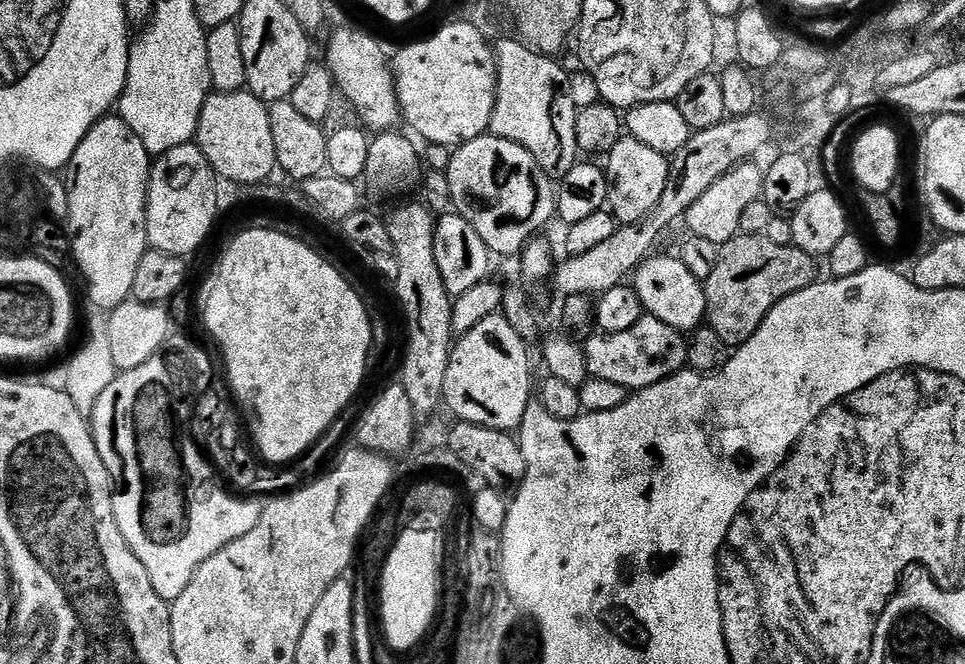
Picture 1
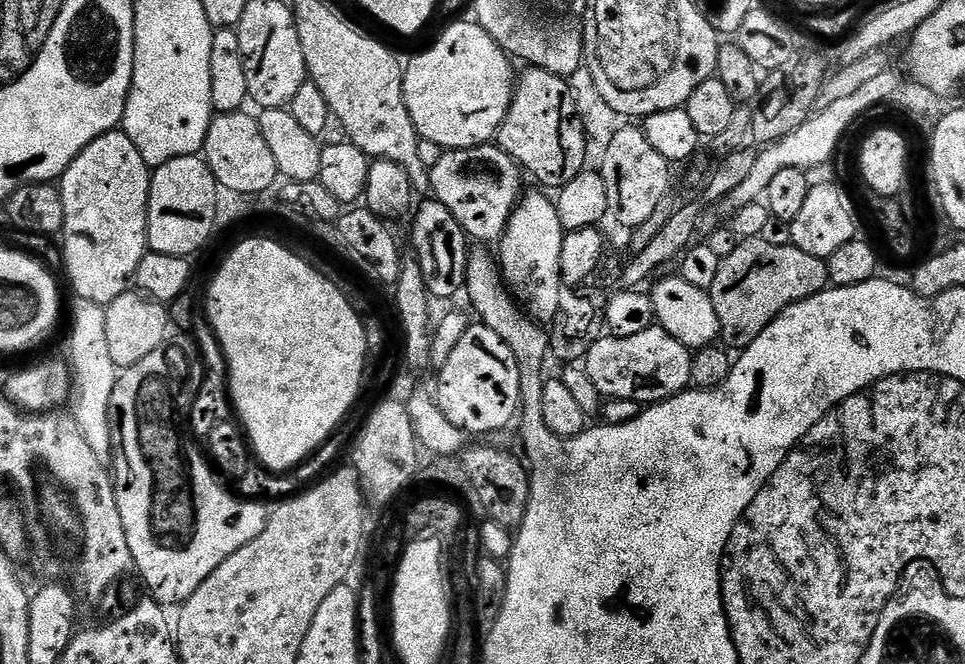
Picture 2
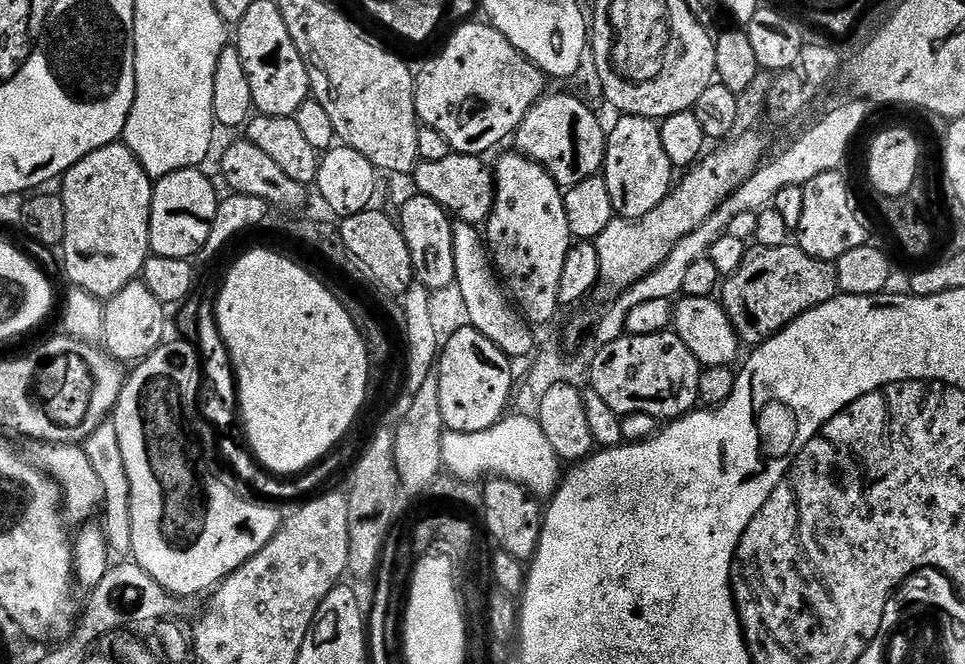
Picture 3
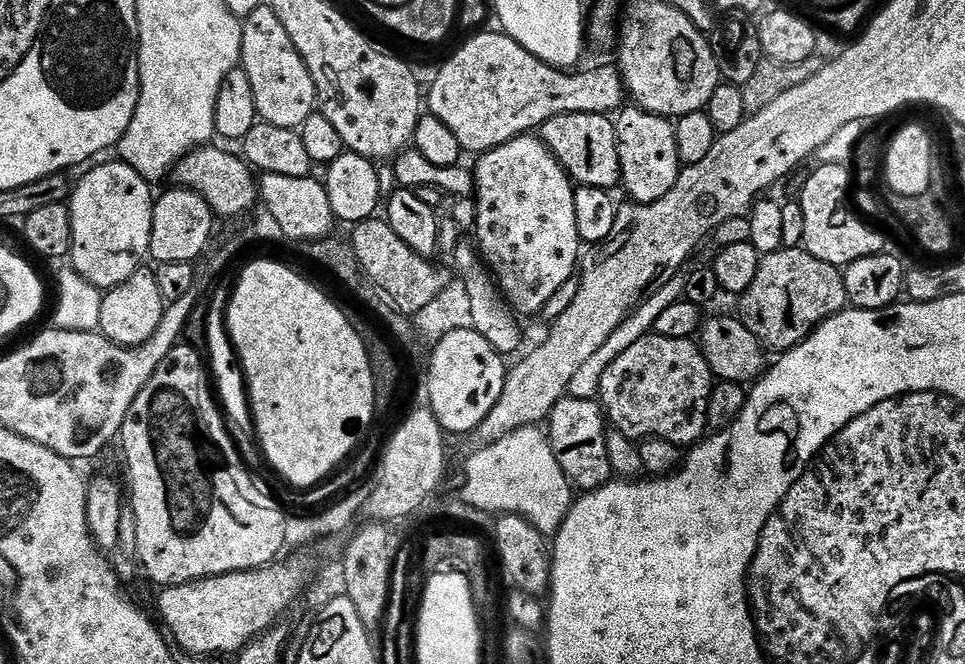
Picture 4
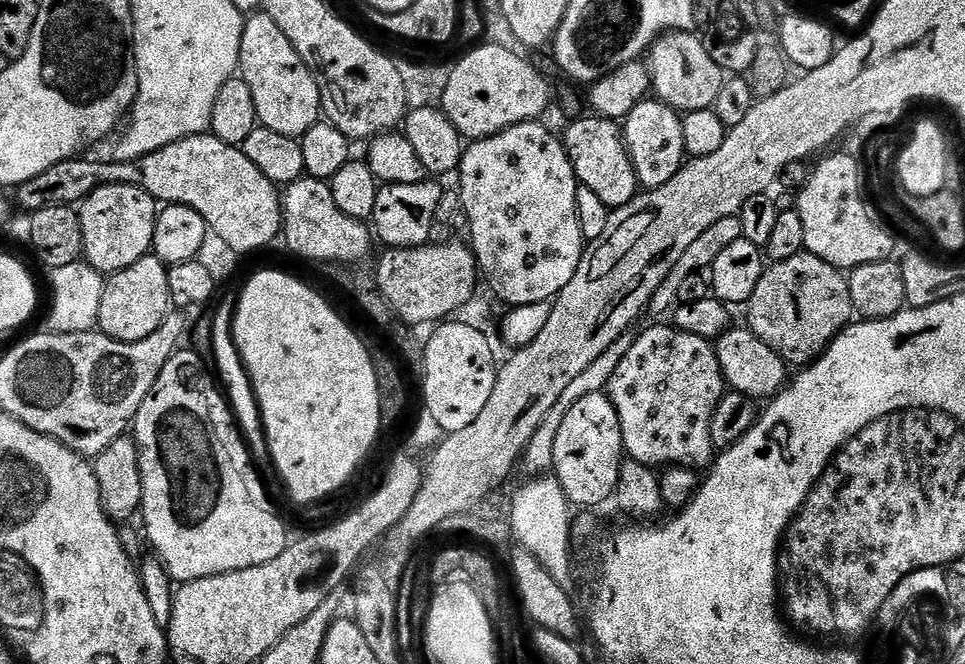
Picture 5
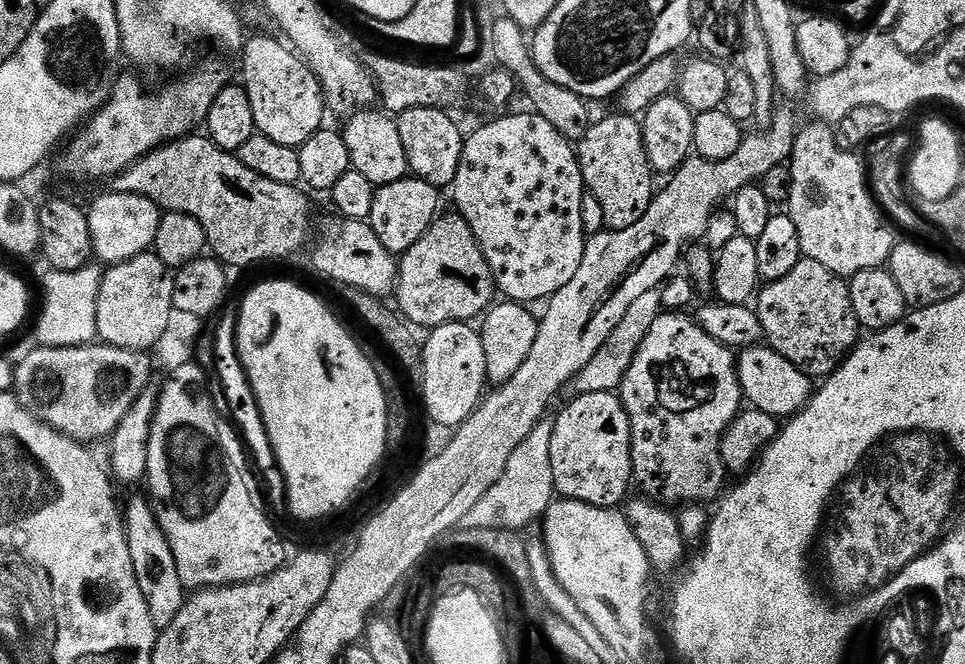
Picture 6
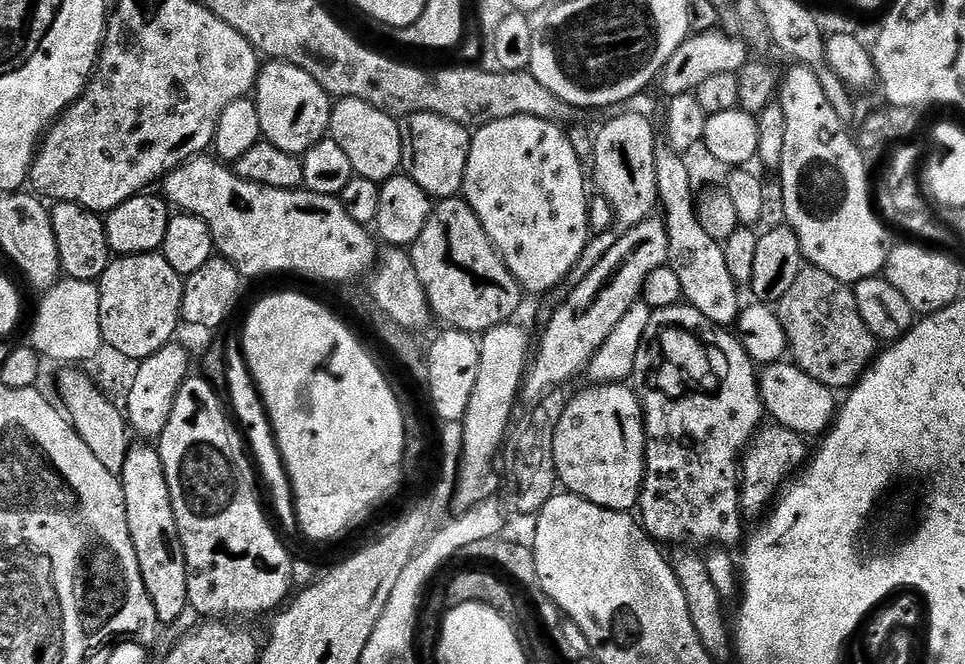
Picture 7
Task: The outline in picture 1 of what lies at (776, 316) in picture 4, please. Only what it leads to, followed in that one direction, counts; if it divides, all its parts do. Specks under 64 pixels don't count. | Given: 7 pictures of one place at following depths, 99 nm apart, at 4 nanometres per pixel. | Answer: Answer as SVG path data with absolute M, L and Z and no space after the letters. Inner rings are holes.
M737 234L730 242L719 245L714 262L714 270L710 270L710 278L703 280L704 294L706 296L707 327L722 338L722 342L729 349L735 350L749 340L762 326L766 314L782 302L782 298L790 298L790 294L798 294L798 290L806 290L806 286L817 283L816 276L817 257L806 254L800 248L787 244L777 246L770 242L764 235Z

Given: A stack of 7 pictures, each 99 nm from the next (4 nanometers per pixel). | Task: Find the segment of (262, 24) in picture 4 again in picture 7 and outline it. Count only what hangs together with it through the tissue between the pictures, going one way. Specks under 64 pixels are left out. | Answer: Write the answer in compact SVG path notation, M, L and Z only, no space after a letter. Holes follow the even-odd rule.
M281 60L265 63L256 80L254 99L260 135L267 143L278 146L278 150L303 157L305 152L328 136L334 100L326 90L322 90L322 86L318 86L318 82L314 82L314 78L310 78L310 74L306 74L306 70L298 70L298 66Z

